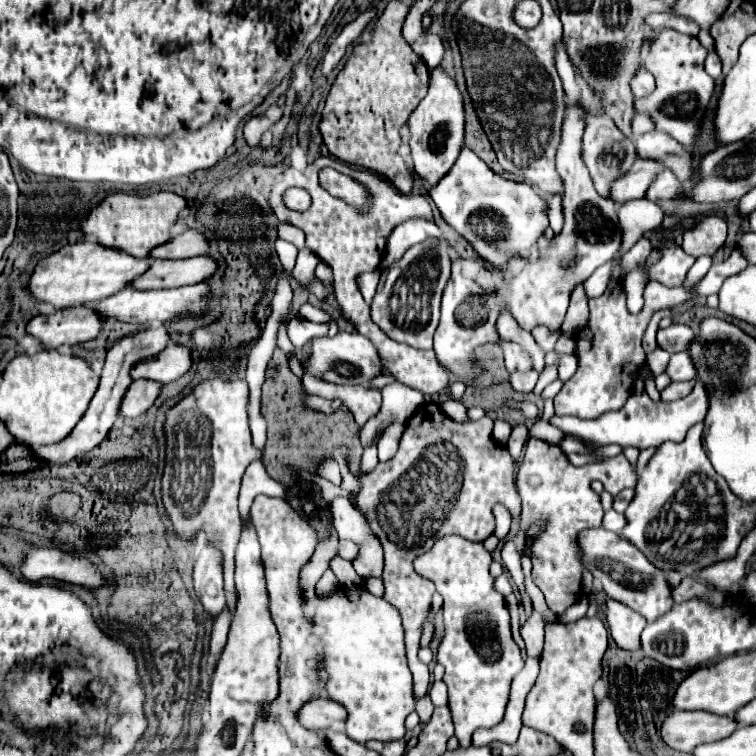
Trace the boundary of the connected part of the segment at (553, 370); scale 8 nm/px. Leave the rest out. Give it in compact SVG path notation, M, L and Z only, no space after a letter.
M551 366L551 367L547 367L546 369L544 369L544 371L541 373L537 384L533 390L533 393L536 396L540 396L542 391L544 390L544 388L552 383L554 380L556 380L558 378L558 370L557 367Z

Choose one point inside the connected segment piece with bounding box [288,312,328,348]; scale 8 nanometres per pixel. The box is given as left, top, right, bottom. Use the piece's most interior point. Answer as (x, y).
(300, 330)

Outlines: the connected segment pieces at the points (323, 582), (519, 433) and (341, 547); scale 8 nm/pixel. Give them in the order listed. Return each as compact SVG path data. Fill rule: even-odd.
M329 568L325 571L325 573L322 575L318 583L316 584L316 590L318 594L325 594L328 592L332 592L338 588L339 583L332 572L332 570Z
M517 425L513 428L507 442L507 448L515 461L519 460L522 456L524 450L523 448L528 437L529 433L524 425Z
M340 540L340 544L338 544L338 556L354 562L358 558L358 544L356 542L348 542L348 540Z

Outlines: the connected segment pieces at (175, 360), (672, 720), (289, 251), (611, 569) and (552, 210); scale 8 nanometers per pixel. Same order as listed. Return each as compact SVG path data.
M168 346L160 354L138 362L130 370L132 380L156 380L158 384L168 384L178 380L190 370L190 350L186 346Z
M670 712L662 722L662 740L678 750L692 752L704 742L716 742L732 734L736 722L730 716L712 716L708 712Z
M276 236L276 238L274 238L274 250L276 250L282 266L288 268L288 270L292 270L292 268L294 268L294 262L296 262L296 254L298 254L296 246Z
M590 528L578 534L578 548L584 568L594 576L596 582L602 584L602 590L610 598L630 606L634 612L644 616L646 622L652 622L670 610L672 596L664 572L648 564L644 554L636 546L628 544L628 540L620 540L618 534L604 528Z
M550 196L550 198L548 198L546 216L548 216L550 228L552 228L554 232L560 232L560 228L562 228L562 204L560 204L560 196Z

